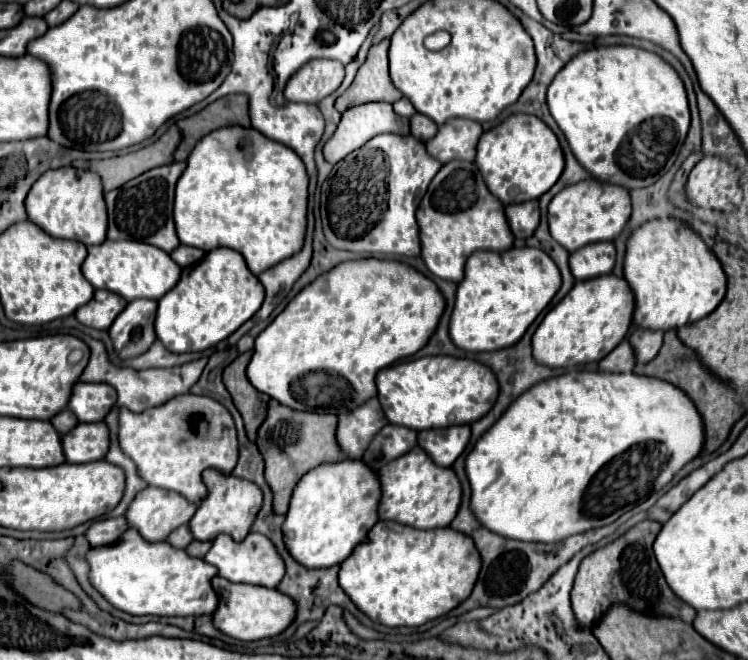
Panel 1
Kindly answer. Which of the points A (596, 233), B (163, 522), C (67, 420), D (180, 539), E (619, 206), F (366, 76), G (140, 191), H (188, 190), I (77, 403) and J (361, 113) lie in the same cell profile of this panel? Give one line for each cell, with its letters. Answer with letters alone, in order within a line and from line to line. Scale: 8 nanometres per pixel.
A E
B
C
D
F
G
H
I
J

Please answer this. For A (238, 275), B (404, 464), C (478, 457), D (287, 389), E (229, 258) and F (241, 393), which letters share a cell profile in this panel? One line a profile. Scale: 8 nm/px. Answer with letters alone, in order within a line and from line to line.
A E
B
C
D
F

